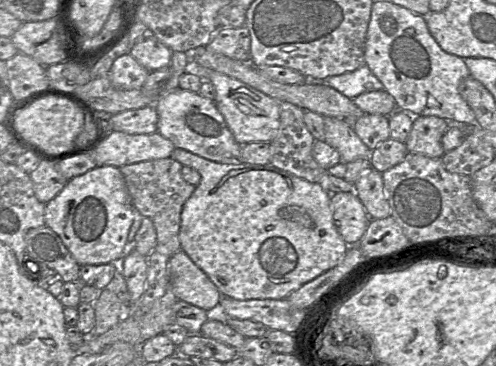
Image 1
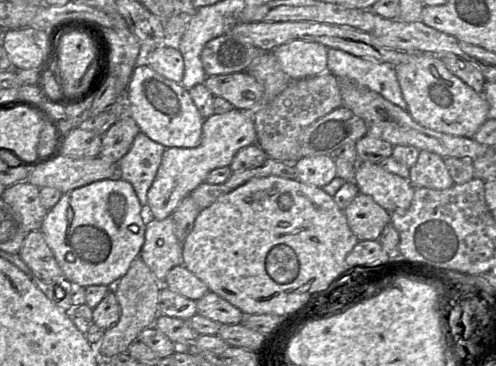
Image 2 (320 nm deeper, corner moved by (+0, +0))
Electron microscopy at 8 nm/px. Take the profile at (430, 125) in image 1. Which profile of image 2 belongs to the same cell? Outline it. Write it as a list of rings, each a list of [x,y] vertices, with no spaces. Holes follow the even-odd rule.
[[[420,150],[417,162],[409,169],[409,181],[414,188],[431,188],[437,190],[448,189],[455,183],[452,180],[446,165],[444,158],[434,152]]]

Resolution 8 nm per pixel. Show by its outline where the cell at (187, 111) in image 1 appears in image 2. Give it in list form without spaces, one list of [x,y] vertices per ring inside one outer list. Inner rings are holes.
[[[136,64],[127,87],[127,113],[135,120],[140,131],[166,148],[195,148],[201,143],[204,118],[193,103],[188,90],[180,83],[165,78],[146,64]]]

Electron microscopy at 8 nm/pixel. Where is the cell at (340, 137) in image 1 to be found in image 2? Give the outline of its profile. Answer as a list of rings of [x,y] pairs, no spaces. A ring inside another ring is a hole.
[[[356,162],[354,183],[359,192],[371,196],[388,212],[406,211],[414,196],[414,187],[408,179],[388,172],[378,163]]]

